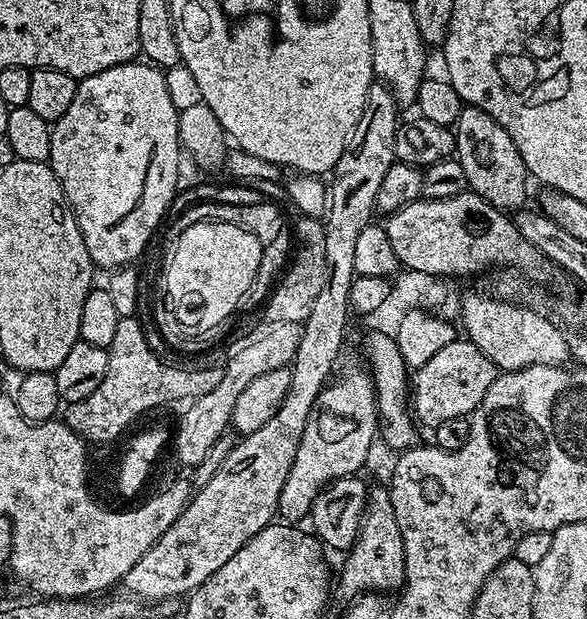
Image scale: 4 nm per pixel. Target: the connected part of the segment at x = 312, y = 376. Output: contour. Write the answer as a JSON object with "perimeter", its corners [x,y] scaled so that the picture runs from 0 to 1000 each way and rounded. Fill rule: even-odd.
{"perimeter":[[[651,131],[634,132],[629,144],[629,157],[622,157],[622,176],[615,183],[615,195],[601,208],[581,254],[574,260],[571,275],[560,289],[560,326],[554,342],[554,428],[557,446],[554,447],[554,467],[545,467],[540,480],[533,485],[533,499],[526,499],[526,512],[516,517],[513,527],[513,551],[506,557],[506,570],[496,582],[496,614],[492,616],[492,635],[486,635],[486,648],[479,648],[479,661],[438,700],[424,700],[412,704],[402,714],[400,724],[383,738],[376,758],[356,771],[348,787],[337,788],[319,808],[319,821],[274,861],[267,876],[252,882],[249,893],[213,926],[206,937],[206,948],[218,961],[250,974],[266,974],[276,968],[305,968],[317,964],[341,948],[411,880],[417,880],[445,855],[457,851],[470,837],[475,819],[479,790],[486,784],[486,771],[492,771],[492,758],[499,751],[499,738],[506,738],[506,719],[513,719],[513,706],[520,700],[520,687],[530,672],[533,654],[540,648],[550,627],[557,624],[566,611],[564,598],[584,567],[584,553],[591,548],[591,509],[600,507],[598,488],[595,486],[595,467],[598,456],[605,451],[605,430],[601,414],[608,402],[608,383],[615,383],[615,370],[634,365],[632,347],[641,346],[639,326],[642,325],[642,305],[649,305],[649,292],[656,292],[656,279],[676,262],[670,228],[673,210],[683,197],[683,174],[675,166],[670,150]]]}

